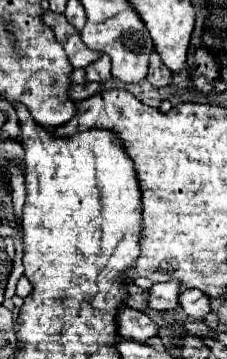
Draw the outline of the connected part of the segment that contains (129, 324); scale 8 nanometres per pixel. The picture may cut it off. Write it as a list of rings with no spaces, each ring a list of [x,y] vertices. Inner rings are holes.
[[[133,308],[119,310],[117,322],[119,322],[119,334],[127,340],[147,342],[149,338],[159,334],[159,326],[145,312],[139,312]]]

